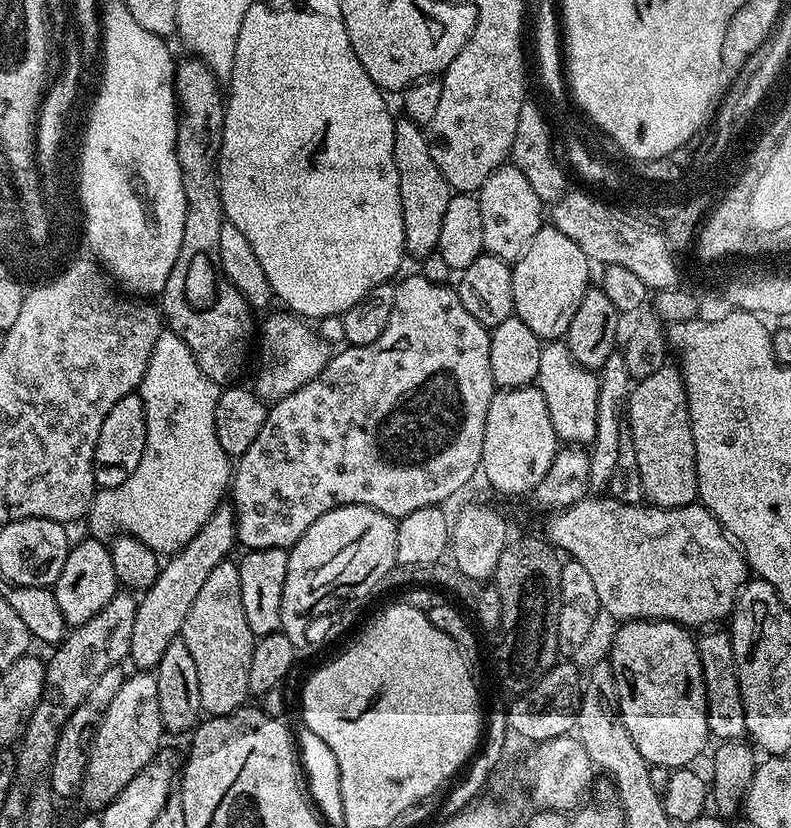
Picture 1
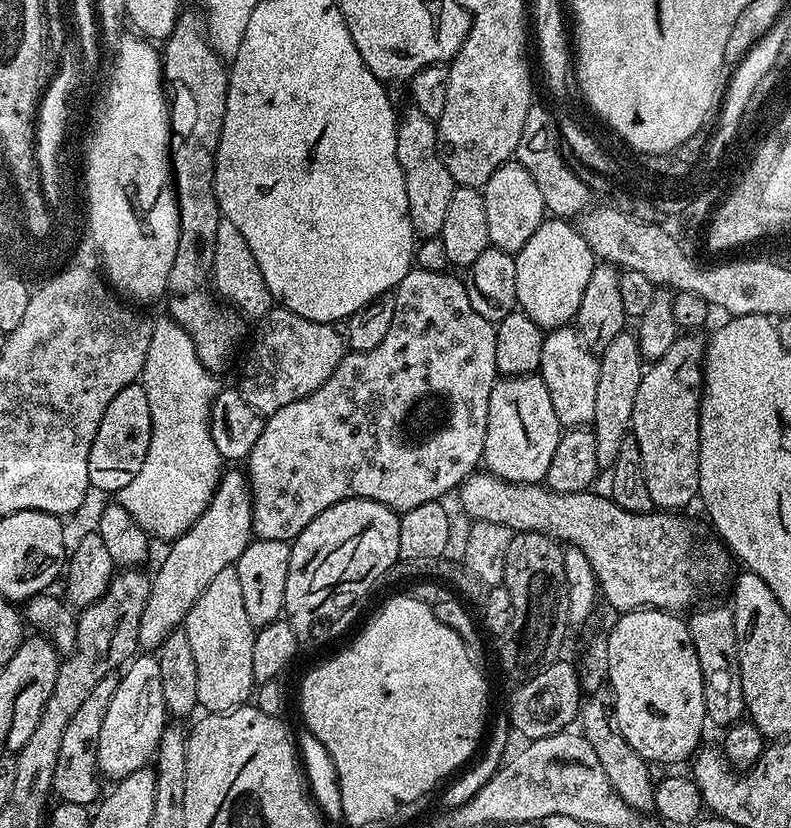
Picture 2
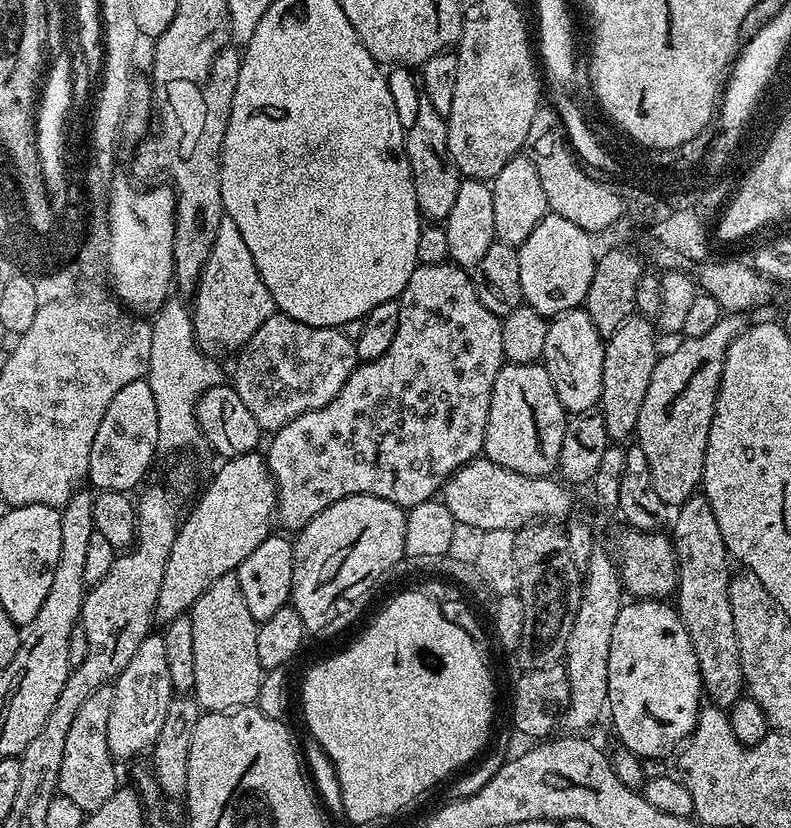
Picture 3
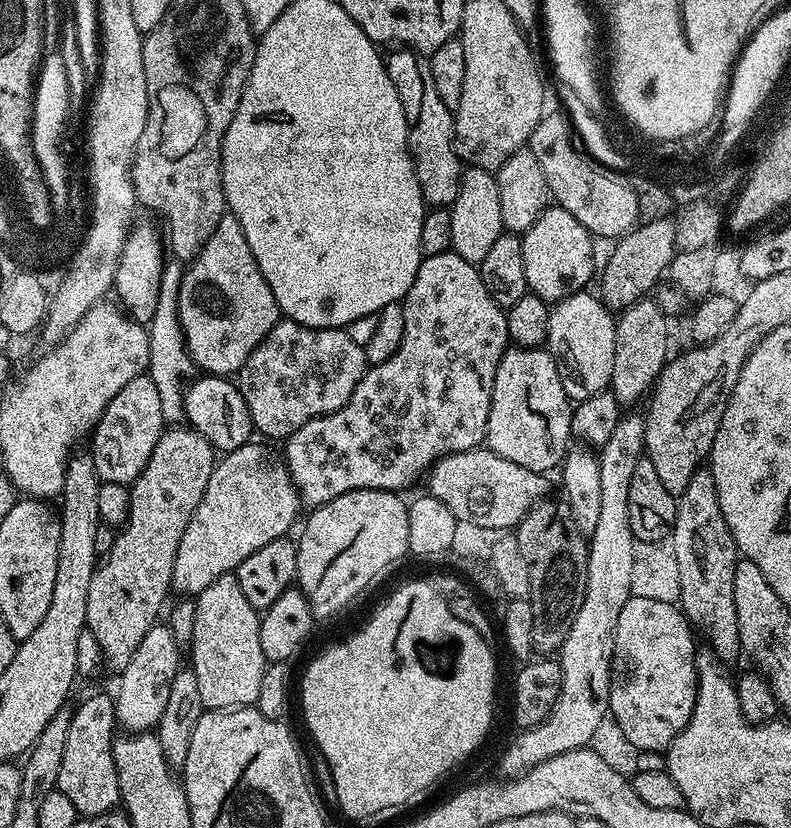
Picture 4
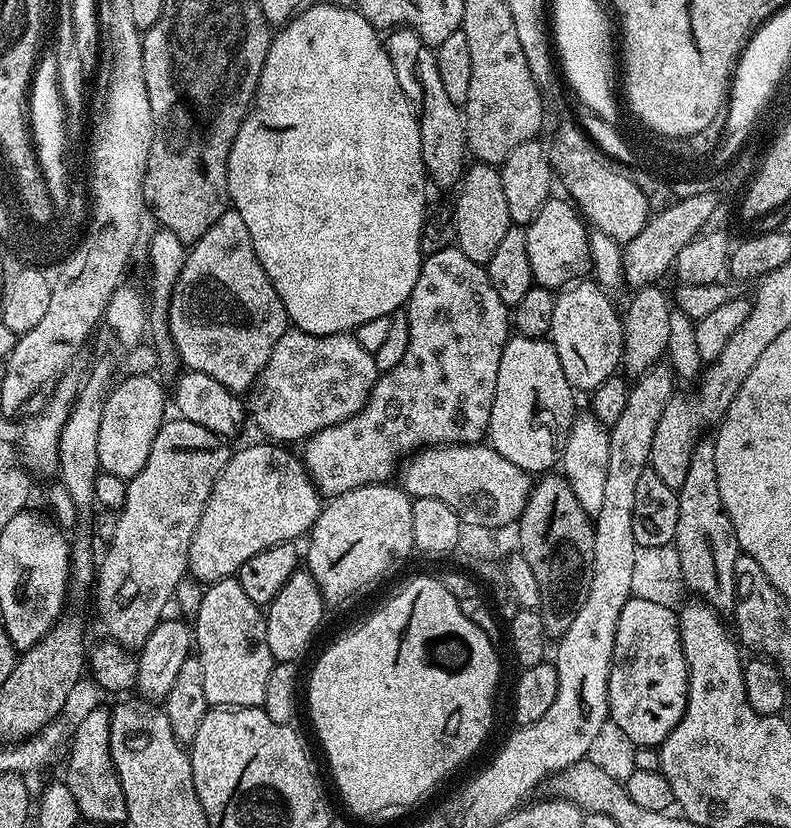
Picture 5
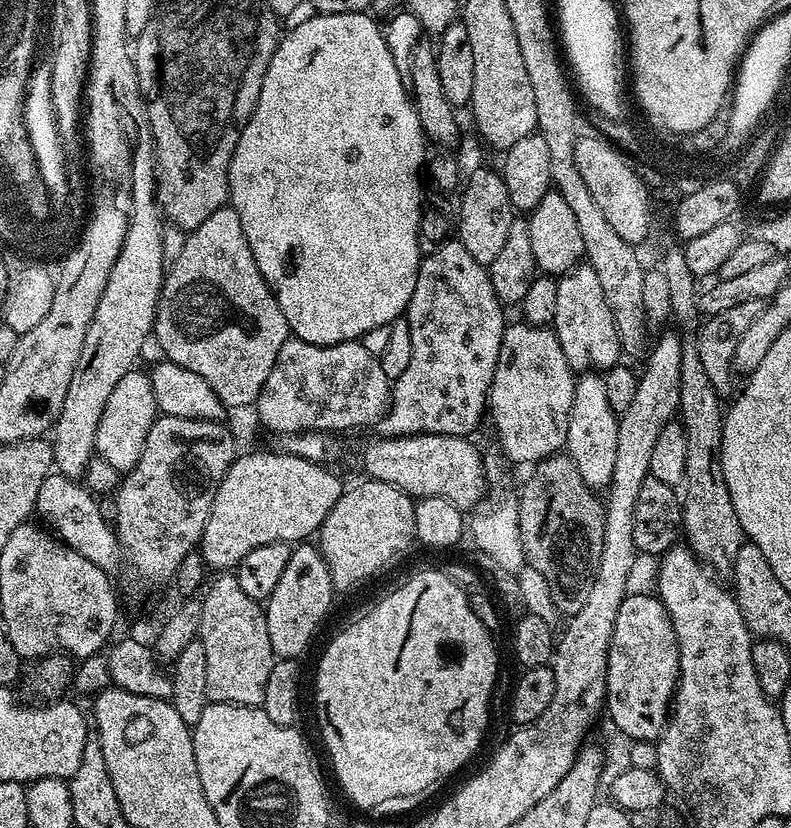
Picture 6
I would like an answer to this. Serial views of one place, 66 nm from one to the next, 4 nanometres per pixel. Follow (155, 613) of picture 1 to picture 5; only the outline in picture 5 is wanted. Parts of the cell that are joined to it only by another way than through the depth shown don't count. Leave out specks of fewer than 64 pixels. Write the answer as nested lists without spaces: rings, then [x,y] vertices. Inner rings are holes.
[[[263,442],[264,444],[252,444],[249,448],[244,448],[241,452],[233,451],[228,458],[228,464],[220,472],[220,477],[214,482],[214,486],[210,490],[210,498],[206,502],[206,510],[202,510],[202,518],[198,522],[198,526],[194,530],[194,538],[190,542],[190,550],[188,551],[188,572],[195,576],[197,580],[205,585],[210,585],[215,580],[225,580],[227,576],[236,576],[240,571],[242,562],[246,562],[246,558],[254,558],[254,554],[258,554],[262,550],[266,550],[275,544],[286,544],[289,542],[299,541],[305,534],[311,532],[312,523],[318,518],[322,507],[322,497],[316,490],[312,477],[305,468],[303,459],[299,455],[296,456],[292,452],[287,452],[287,447],[281,446],[276,442]]]

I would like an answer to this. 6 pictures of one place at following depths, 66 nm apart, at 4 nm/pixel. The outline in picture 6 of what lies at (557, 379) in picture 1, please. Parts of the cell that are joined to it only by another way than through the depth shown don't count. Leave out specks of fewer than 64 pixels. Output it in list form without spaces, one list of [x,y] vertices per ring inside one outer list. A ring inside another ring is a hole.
[[[577,266],[571,272],[565,272],[556,280],[558,286],[558,311],[554,313],[554,331],[562,346],[562,354],[566,354],[566,362],[573,373],[588,374],[593,370],[607,370],[621,363],[622,349],[618,330],[614,330],[614,318],[610,314],[610,306],[606,306],[606,298],[602,294],[602,282],[598,282],[598,274],[587,266]]]

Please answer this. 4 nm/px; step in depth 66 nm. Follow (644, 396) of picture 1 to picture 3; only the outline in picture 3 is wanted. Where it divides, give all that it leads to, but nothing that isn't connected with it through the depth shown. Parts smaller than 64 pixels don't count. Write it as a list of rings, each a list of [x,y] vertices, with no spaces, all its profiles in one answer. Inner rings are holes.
[[[740,314],[721,315],[718,323],[706,330],[706,334],[681,339],[681,344],[673,352],[665,351],[654,366],[646,396],[638,411],[634,440],[642,454],[646,454],[646,462],[650,462],[650,478],[654,478],[654,490],[666,505],[679,506],[686,503],[690,497],[697,495],[701,487],[706,462],[706,442],[710,438],[710,422],[720,389],[720,376],[724,372],[724,359],[732,339],[745,331],[744,320],[745,317]]]

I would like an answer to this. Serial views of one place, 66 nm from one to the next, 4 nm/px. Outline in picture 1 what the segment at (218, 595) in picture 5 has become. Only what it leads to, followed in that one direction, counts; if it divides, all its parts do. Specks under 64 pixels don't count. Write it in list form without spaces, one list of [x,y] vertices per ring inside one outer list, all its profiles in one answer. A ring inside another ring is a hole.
[[[235,559],[218,562],[218,566],[210,570],[210,578],[206,578],[202,590],[198,590],[198,598],[194,598],[190,606],[182,639],[190,654],[194,654],[194,666],[198,666],[201,709],[213,717],[229,716],[236,709],[245,707],[247,700],[244,699],[250,696],[248,687],[254,637],[242,610],[240,565]]]

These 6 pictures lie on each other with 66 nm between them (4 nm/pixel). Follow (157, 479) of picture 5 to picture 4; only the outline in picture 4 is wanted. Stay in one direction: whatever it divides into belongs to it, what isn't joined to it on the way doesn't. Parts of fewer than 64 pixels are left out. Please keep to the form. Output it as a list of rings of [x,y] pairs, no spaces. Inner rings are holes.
[[[172,426],[158,438],[154,454],[150,454],[150,462],[146,462],[142,474],[130,485],[128,523],[115,533],[111,548],[99,561],[96,573],[90,578],[90,594],[86,594],[87,631],[94,634],[103,663],[107,667],[109,664],[113,673],[124,671],[130,658],[134,658],[134,650],[138,650],[138,642],[146,638],[146,630],[154,627],[165,611],[164,599],[168,592],[173,591],[172,575],[178,542],[182,542],[182,534],[186,534],[186,526],[198,502],[202,502],[202,494],[206,494],[206,482],[216,469],[217,459],[216,449],[209,440],[202,438],[202,434],[198,434],[191,426]]]

